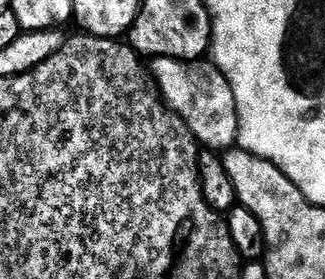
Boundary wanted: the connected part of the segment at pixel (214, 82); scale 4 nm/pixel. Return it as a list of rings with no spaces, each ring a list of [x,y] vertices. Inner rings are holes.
[[[171,57],[153,59],[151,79],[165,106],[185,122],[202,148],[210,147],[213,151],[224,153],[236,144],[239,117],[235,93],[231,93],[227,77],[223,77],[223,73],[212,62]]]

